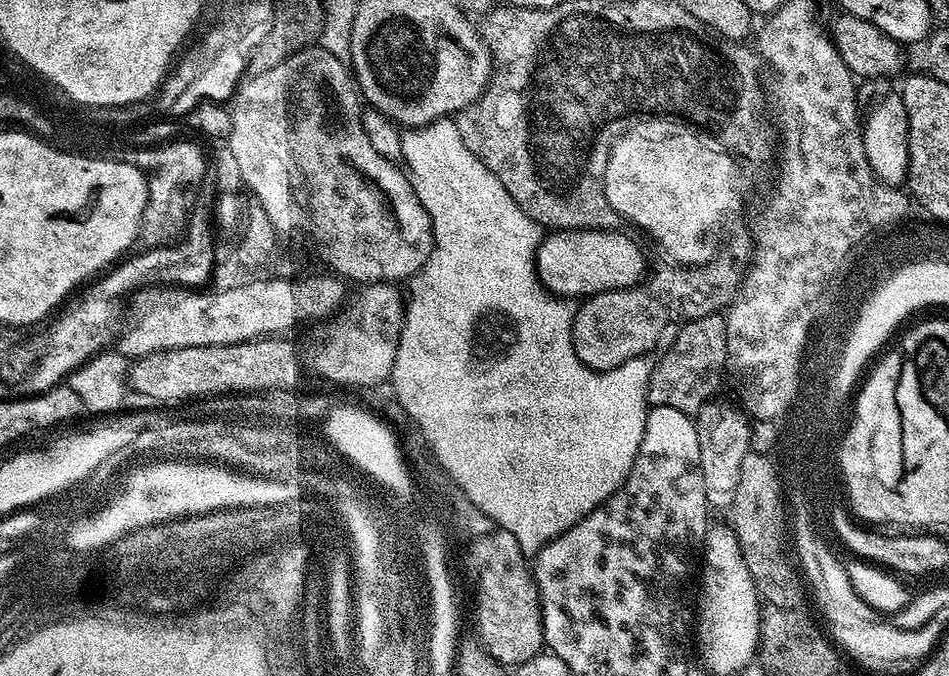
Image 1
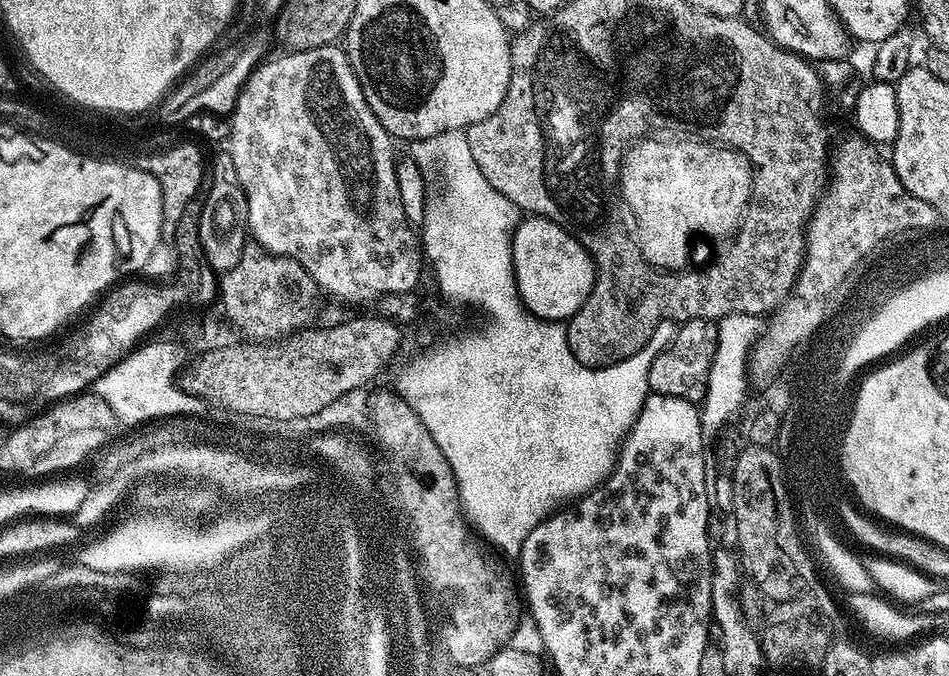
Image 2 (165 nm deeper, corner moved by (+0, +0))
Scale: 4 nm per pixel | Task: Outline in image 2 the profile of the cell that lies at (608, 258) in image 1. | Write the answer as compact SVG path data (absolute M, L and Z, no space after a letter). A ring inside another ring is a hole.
M531 214L512 233L512 273L524 307L538 318L557 322L571 320L596 284L596 264L576 237L553 220Z

